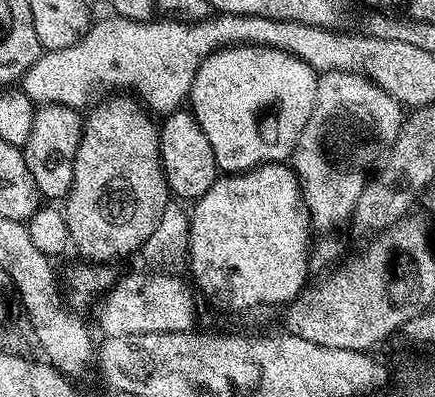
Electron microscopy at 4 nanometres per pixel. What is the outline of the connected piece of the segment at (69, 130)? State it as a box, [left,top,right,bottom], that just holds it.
[22,104,84,201]

